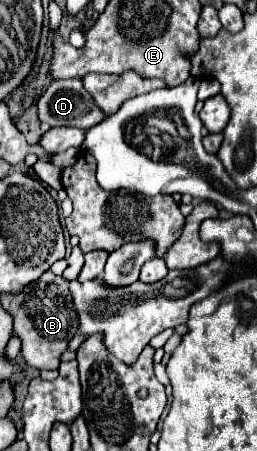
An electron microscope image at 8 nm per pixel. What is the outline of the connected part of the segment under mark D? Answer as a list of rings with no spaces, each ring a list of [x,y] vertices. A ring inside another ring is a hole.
[[[81,79],[53,81],[37,99],[37,115],[49,127],[79,129],[89,129],[107,117],[91,93],[87,93]]]

